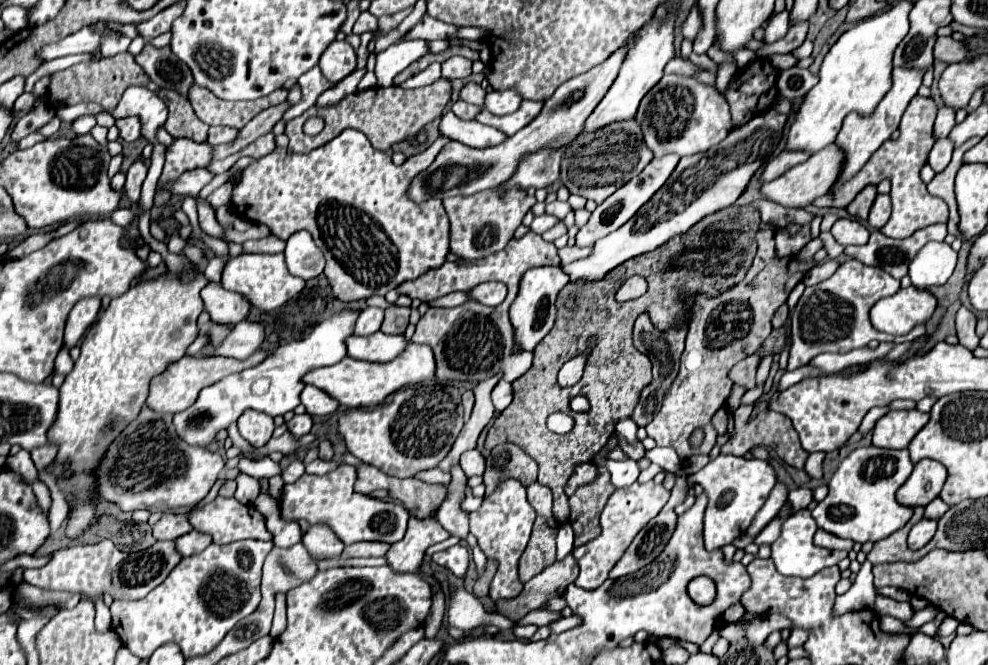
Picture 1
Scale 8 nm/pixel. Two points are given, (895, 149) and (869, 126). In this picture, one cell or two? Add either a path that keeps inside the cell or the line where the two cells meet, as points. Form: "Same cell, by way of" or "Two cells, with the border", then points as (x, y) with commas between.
Two cells, with the border (828, 195), (832, 196), (836, 189), (839, 189), (845, 182), (853, 178), (865, 166), (869, 158), (881, 147), (881, 144), (890, 139)

